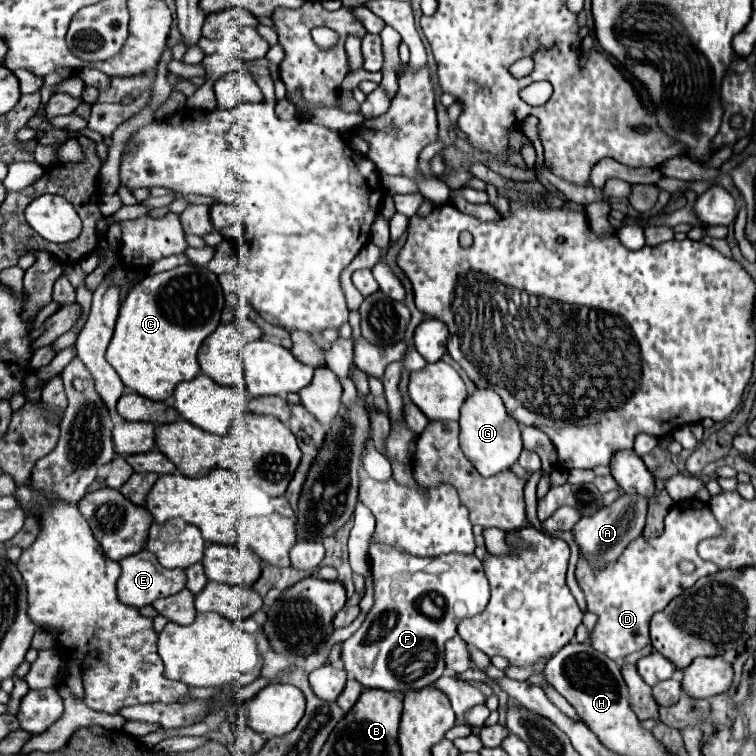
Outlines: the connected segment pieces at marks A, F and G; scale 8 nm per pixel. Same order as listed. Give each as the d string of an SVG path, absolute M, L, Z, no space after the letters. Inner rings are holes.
M622 492L618 500L614 500L604 510L598 510L592 516L582 516L574 526L574 538L580 546L580 552L584 552L584 556L590 558L594 566L604 566L608 562L614 562L622 554L622 550L642 534L646 522L646 510L648 510L646 496Z
M370 542L370 560L372 560L372 574L374 574L374 606L370 608L370 612L368 612L364 624L360 626L360 630L354 632L354 634L342 644L342 662L344 662L346 672L348 672L352 678L356 678L356 680L358 680L362 686L366 686L366 688L380 688L380 690L394 690L394 692L408 692L410 688L416 690L416 688L434 684L434 682L446 672L446 666L444 666L444 644L446 644L446 640L450 640L450 638L456 636L456 626L458 626L458 622L464 620L464 618L470 618L470 616L474 616L474 614L480 614L480 612L486 608L486 604L488 604L490 586L488 586L488 578L486 578L486 574L484 574L482 562L480 562L474 554L472 554L472 556L464 556L464 554L440 554L440 556L432 556L432 558L420 558L420 556L404 554L404 550L396 550L396 546L380 546L378 542ZM432 592L444 596L444 600L446 600L442 618L428 618L428 616L422 614L420 608L418 608L420 602L422 602L422 598L428 596L428 594L432 594ZM376 622L378 622L378 626L380 626L380 638L378 638L378 640L368 640L368 632L370 632L372 624L376 624Z
M476 388L472 394L468 394L460 408L458 424L460 424L460 448L482 476L494 476L502 470L508 470L518 460L522 452L520 428L516 420L508 416L502 400L494 390Z

